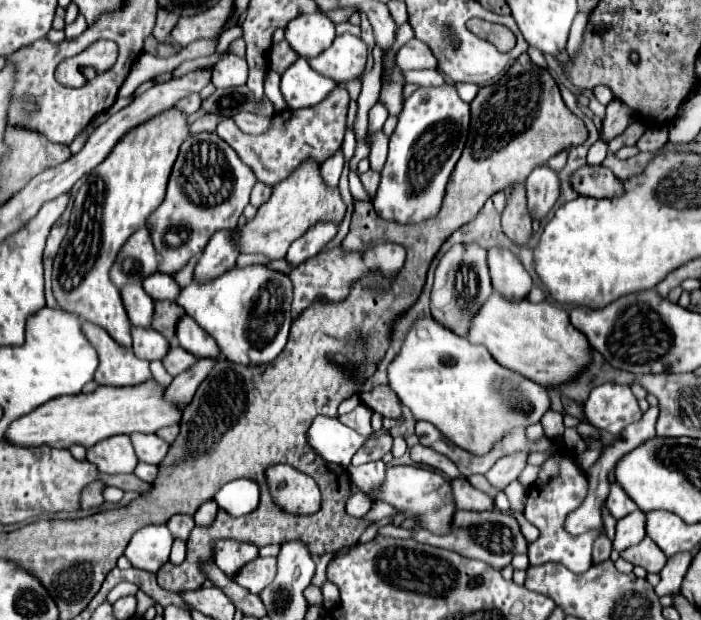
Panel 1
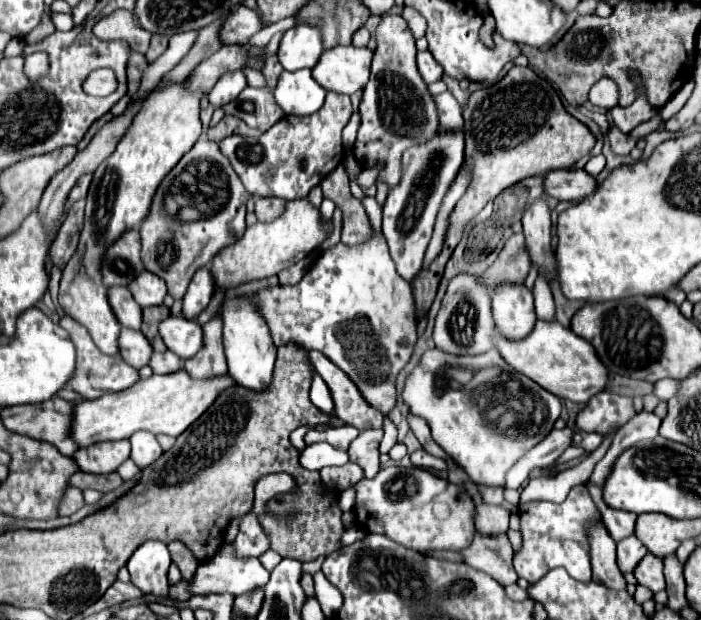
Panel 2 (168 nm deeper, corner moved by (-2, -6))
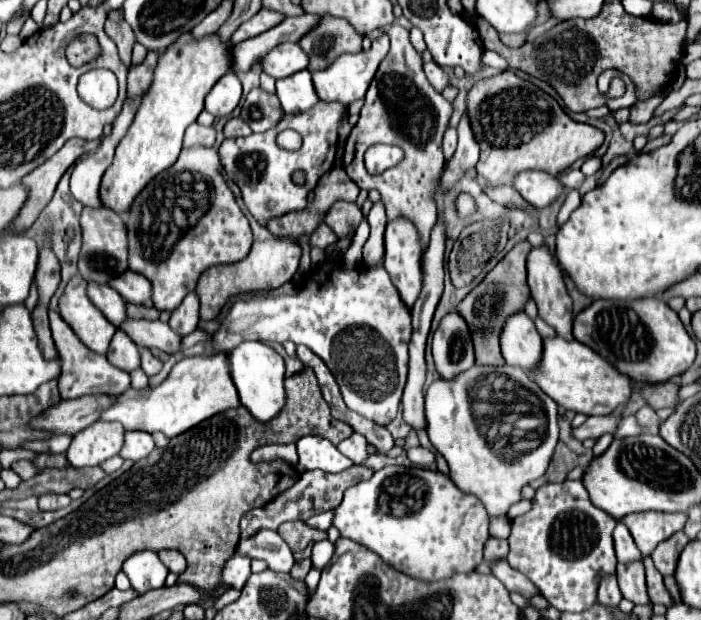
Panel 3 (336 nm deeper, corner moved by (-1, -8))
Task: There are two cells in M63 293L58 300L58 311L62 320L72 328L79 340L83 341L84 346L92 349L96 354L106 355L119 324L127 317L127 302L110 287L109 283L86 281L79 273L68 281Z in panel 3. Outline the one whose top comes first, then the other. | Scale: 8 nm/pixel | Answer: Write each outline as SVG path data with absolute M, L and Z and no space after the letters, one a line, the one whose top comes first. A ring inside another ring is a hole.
M76 273L65 286L64 294L58 300L60 317L84 346L92 349L96 354L106 355L117 327L111 324L88 299L87 281L79 273Z
M89 280L87 281L86 292L88 299L104 314L111 324L118 328L119 324L123 323L123 320L127 317L127 302L114 288L110 287L109 283L99 284Z

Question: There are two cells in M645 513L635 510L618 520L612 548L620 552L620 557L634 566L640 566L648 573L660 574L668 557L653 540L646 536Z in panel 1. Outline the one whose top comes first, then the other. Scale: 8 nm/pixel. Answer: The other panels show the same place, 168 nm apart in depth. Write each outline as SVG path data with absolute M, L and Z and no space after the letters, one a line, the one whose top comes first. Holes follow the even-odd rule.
M635 510L618 520L615 529L615 538L612 540L612 548L617 552L623 552L630 546L640 544L645 538L645 513L642 510Z
M646 535L640 544L623 550L620 557L630 562L633 567L640 566L648 573L654 574L660 574L668 560L668 557L660 550L659 546L654 544L653 540Z

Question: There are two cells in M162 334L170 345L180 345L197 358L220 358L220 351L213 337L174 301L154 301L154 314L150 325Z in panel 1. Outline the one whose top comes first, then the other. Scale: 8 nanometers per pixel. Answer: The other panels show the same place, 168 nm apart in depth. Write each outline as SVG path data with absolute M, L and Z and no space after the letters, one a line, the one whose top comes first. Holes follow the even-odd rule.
M154 301L154 314L151 327L162 334L170 345L178 345L175 337L176 324L179 318L184 316L183 308L174 301Z
M188 314L179 318L175 329L176 341L184 350L197 358L220 358L220 351L213 337L204 332Z

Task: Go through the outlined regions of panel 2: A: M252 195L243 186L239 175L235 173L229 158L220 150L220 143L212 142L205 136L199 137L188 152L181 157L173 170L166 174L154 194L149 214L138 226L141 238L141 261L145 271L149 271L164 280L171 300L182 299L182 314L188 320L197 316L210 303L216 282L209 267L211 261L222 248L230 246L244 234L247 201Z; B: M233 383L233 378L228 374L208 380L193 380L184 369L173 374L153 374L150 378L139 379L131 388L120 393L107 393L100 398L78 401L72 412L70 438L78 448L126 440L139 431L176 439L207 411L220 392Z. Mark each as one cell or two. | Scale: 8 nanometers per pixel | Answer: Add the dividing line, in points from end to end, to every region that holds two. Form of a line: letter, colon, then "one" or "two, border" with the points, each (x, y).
A: two, border (208, 266), (200, 267), (192, 275), (182, 298)
B: one

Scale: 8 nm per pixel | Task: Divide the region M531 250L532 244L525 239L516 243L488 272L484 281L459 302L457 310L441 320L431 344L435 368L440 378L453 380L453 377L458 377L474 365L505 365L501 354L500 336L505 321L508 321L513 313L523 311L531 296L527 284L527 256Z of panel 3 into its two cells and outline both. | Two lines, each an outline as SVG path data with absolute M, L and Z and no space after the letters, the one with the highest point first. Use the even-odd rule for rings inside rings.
M527 240L516 243L506 256L488 272L488 275L476 288L470 291L462 302L457 305L457 312L466 321L471 333L473 349L475 352L475 365L505 365L501 354L500 336L505 321L513 313L524 310L524 306L531 296L527 284L527 256L532 250L532 244Z
M457 310L441 321L433 335L431 352L440 378L453 380L475 365L475 352L466 321Z

